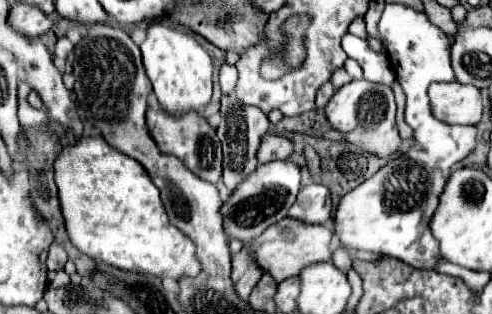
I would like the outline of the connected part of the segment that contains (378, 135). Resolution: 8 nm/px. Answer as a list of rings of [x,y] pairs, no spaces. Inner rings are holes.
[[[366,79],[350,81],[342,89],[338,89],[324,107],[326,119],[334,131],[340,131],[346,145],[354,145],[364,149],[380,159],[390,159],[400,149],[400,135],[396,127],[396,103],[390,87],[382,87],[378,83],[370,83]]]

